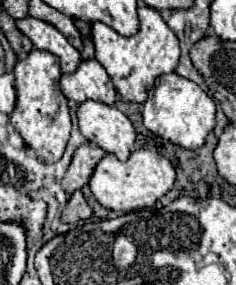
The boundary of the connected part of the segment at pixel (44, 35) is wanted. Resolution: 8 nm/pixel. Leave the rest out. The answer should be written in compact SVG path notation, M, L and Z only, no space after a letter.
M29 16L25 20L17 20L17 28L33 42L35 48L55 54L61 60L63 74L73 74L81 64L79 50L73 48L55 26Z

